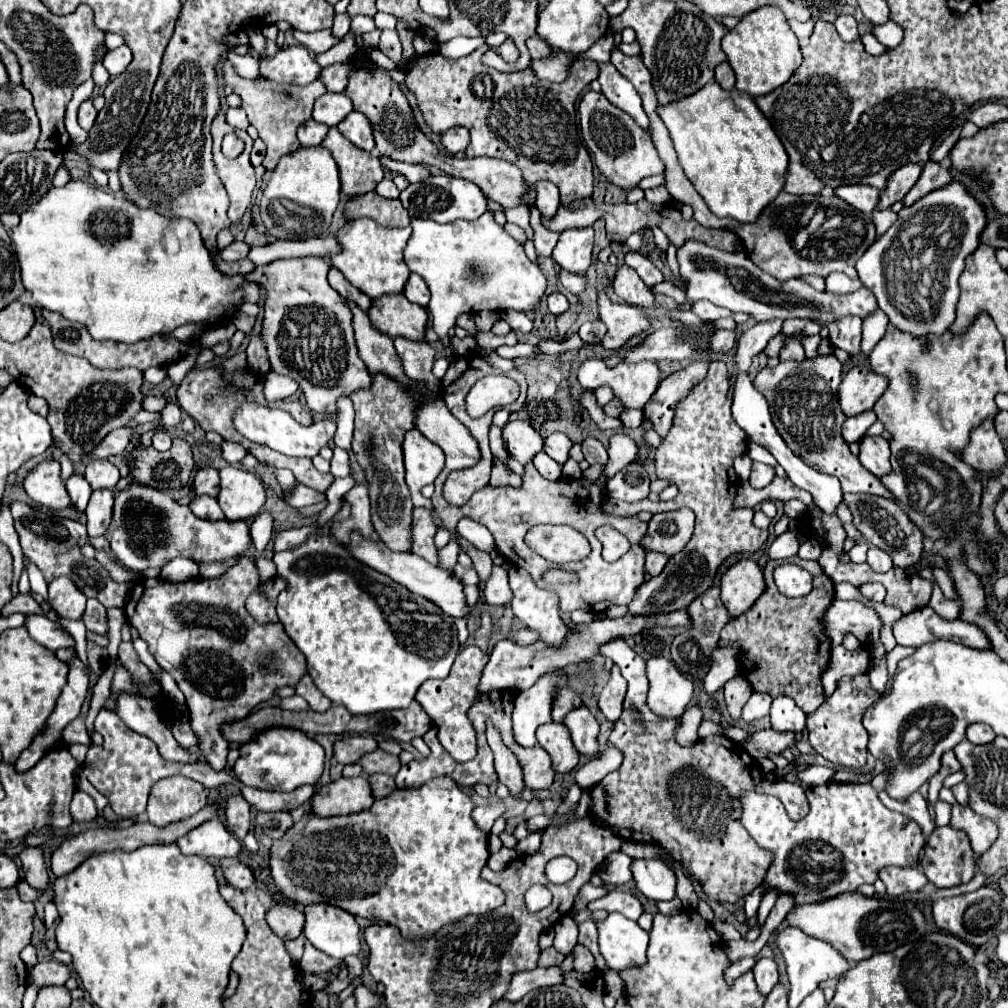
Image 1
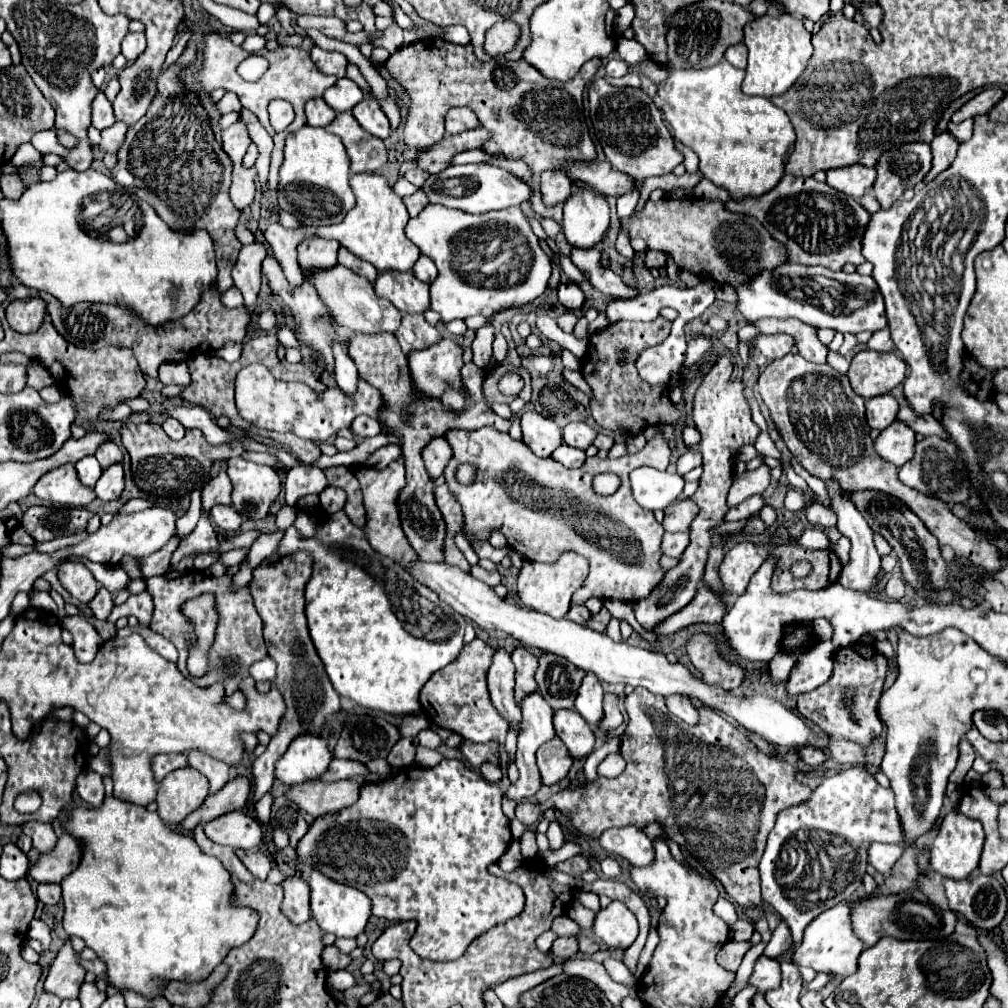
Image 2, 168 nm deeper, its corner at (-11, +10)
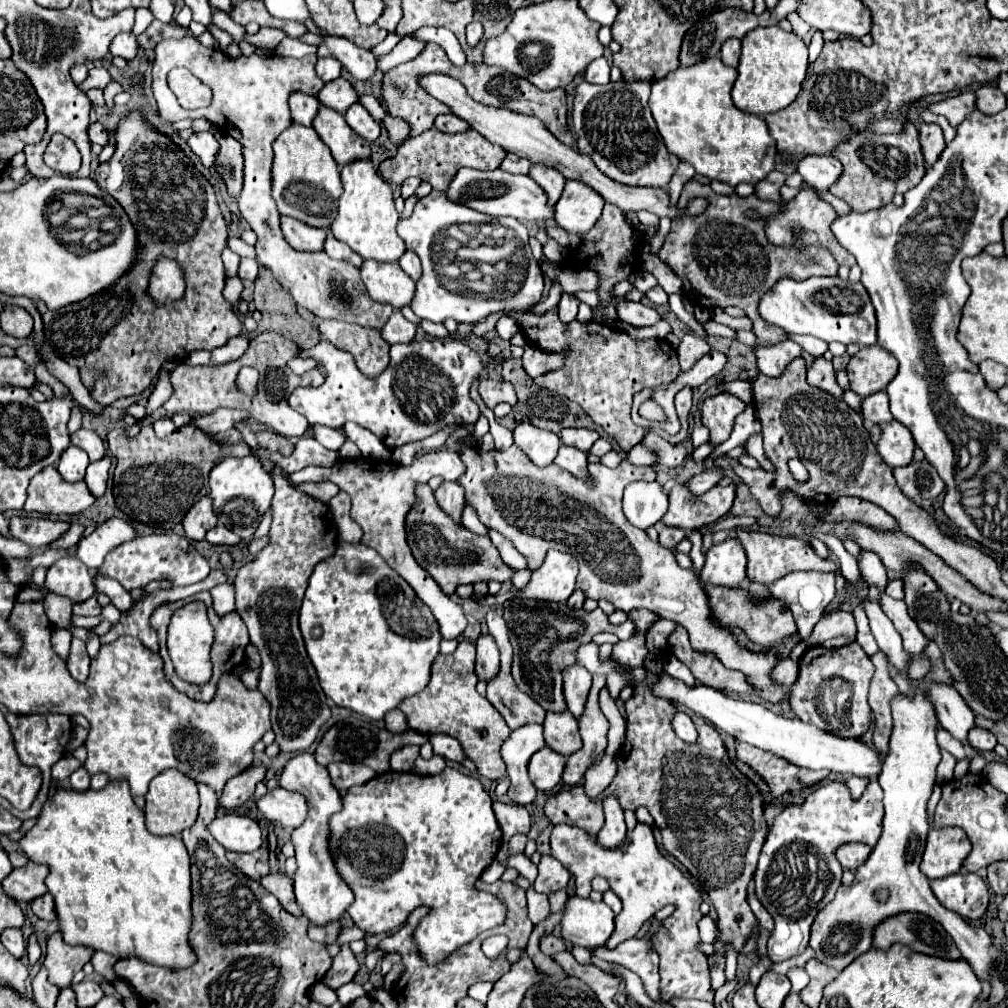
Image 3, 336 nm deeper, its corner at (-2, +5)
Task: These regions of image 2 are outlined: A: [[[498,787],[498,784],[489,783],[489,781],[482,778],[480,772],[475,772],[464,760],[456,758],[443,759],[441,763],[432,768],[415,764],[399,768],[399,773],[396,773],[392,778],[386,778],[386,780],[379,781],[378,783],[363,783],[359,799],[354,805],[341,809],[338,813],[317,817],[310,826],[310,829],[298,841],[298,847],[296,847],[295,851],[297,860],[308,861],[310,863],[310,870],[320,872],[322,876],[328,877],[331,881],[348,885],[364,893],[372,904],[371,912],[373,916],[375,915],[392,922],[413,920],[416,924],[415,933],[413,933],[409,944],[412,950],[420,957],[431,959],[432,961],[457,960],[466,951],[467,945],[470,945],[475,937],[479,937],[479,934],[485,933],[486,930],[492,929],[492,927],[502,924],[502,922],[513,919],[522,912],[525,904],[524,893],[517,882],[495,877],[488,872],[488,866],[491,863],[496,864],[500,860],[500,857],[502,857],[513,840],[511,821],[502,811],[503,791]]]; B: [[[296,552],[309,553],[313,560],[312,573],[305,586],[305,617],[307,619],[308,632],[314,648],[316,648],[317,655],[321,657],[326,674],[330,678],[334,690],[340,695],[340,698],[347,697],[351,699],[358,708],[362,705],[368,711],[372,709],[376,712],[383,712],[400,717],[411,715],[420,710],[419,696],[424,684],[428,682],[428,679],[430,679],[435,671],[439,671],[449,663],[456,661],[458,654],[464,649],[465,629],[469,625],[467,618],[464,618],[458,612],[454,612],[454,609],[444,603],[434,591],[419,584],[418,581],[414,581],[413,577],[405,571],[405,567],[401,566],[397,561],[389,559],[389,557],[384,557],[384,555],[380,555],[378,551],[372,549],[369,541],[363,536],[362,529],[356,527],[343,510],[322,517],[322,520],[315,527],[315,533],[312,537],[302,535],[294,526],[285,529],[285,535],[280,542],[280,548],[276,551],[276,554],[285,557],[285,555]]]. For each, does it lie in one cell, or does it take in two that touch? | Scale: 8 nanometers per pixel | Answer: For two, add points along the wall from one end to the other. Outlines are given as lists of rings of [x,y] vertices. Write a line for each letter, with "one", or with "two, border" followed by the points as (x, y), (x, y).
A: one
B: one

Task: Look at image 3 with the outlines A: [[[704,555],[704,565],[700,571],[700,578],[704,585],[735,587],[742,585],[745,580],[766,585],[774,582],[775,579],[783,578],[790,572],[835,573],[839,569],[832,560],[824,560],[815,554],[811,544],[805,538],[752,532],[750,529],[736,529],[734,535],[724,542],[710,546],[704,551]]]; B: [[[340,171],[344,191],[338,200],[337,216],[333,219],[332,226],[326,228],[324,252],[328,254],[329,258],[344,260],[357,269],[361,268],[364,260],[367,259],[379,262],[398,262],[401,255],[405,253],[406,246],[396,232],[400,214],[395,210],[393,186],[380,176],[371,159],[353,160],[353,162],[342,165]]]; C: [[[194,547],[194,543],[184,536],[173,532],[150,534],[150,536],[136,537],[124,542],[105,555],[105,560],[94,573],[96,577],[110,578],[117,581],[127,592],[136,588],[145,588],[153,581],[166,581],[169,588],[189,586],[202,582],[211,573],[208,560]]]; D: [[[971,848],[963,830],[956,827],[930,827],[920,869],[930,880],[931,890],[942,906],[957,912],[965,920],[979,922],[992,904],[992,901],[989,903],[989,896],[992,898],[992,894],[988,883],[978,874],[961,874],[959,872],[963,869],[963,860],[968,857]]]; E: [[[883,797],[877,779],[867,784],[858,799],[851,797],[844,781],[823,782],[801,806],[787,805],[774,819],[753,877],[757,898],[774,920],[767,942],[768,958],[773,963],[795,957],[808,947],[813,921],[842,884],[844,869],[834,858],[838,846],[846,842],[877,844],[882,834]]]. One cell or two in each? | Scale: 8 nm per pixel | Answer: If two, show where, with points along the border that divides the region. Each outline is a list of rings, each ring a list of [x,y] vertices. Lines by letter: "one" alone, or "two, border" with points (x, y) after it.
A: two, border (733, 535), (740, 542), (746, 555), (746, 579)
B: two, border (330, 228), (331, 232), (340, 241), (356, 251), (364, 259)
C: one
D: two, border (958, 872), (953, 872), (943, 877), (936, 877), (930, 881)
E: one

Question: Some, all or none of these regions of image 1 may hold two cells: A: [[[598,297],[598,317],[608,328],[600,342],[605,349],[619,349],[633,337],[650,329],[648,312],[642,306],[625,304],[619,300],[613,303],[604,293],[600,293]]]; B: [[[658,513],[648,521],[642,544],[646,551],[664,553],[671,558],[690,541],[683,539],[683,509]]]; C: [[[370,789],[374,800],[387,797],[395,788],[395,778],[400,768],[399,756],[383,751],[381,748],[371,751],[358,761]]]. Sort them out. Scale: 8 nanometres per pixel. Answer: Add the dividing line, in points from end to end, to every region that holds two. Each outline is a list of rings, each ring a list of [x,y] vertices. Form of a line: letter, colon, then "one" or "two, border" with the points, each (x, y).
A: one
B: one
C: two, border (365, 775), (380, 772), (393, 776)

